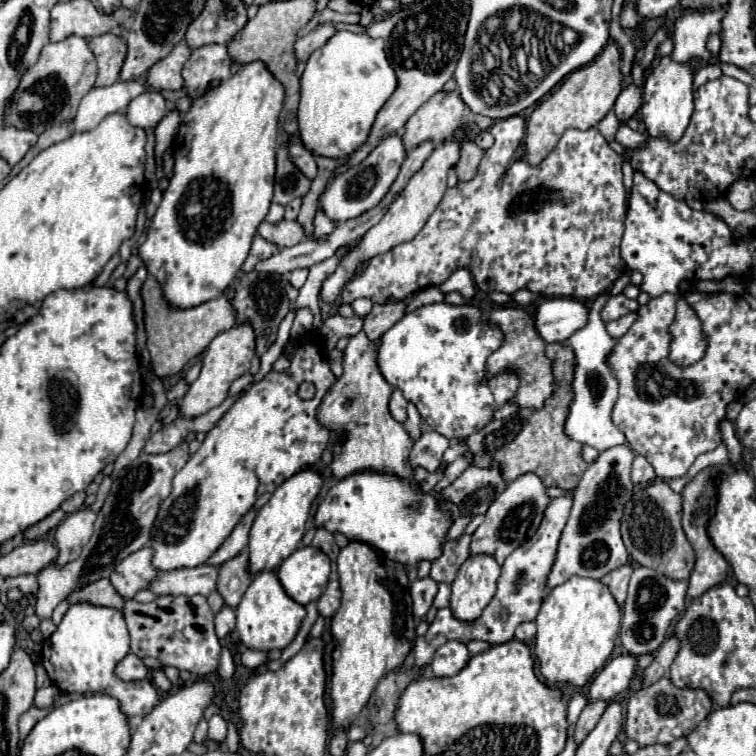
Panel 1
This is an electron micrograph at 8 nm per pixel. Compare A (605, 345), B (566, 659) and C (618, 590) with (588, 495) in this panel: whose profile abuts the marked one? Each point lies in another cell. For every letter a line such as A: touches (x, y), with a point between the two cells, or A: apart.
A: touches (613, 446)
B: touches (571, 577)
C: touches (613, 570)

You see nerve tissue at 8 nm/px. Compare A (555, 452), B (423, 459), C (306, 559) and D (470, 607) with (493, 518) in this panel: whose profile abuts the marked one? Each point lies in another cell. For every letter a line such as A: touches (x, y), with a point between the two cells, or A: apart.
A: touches (530, 472)
B: apart
C: apart
D: touches (488, 554)

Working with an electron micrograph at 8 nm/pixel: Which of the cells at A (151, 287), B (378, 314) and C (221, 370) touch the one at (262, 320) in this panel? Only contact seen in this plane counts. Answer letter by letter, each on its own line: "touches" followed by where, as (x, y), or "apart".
A: touches (234, 310)
B: apart
C: touches (253, 334)

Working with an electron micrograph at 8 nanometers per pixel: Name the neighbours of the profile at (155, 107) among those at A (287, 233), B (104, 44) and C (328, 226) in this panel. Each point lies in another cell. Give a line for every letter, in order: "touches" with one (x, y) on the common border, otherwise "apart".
A: apart
B: apart
C: apart

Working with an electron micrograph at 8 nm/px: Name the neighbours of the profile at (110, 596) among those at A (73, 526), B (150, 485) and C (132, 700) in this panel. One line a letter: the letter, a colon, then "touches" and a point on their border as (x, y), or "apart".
A: apart
B: touches (85, 585)
C: touches (97, 604)

